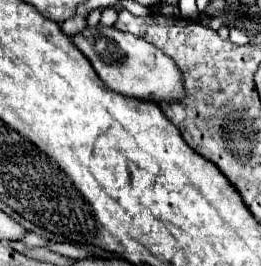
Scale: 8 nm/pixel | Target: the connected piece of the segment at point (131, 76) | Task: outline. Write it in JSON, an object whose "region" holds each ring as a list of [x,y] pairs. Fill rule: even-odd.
{"region":[[[97,25],[97,27],[87,27],[83,35],[77,35],[73,39],[73,43],[91,61],[95,73],[99,75],[99,79],[107,89],[149,103],[185,99],[183,75],[179,67],[169,55],[165,55],[161,49],[147,43],[145,39],[125,31],[115,31],[113,27]]]}

